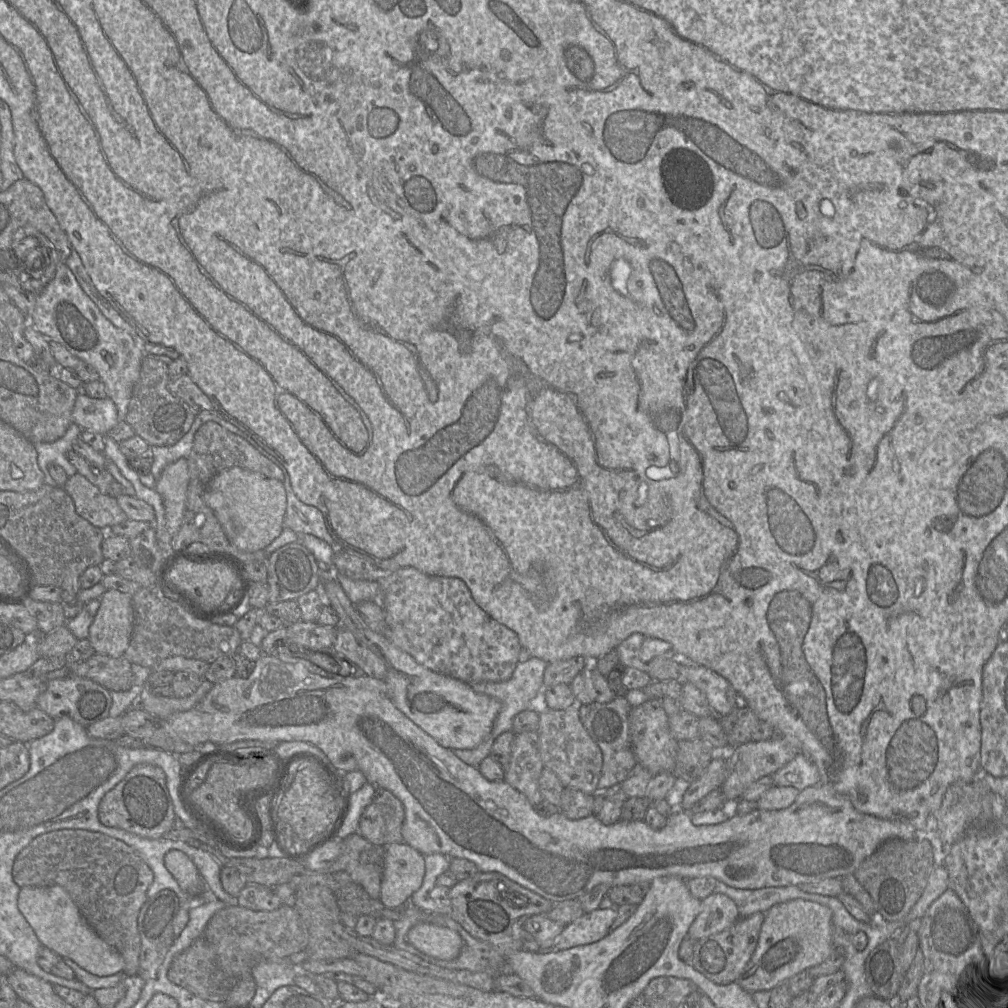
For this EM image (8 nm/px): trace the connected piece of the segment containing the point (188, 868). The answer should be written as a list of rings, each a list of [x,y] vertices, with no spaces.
[[[171,850],[164,857],[164,864],[180,888],[193,898],[214,897],[208,890],[193,861],[179,850]]]

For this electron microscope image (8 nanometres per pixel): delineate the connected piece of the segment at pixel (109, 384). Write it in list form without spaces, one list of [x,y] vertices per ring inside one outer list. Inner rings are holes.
[[[59,262],[54,278],[37,295],[29,324],[48,340],[60,343],[98,371],[107,396],[116,405],[118,421],[125,421],[134,386],[140,377],[144,351],[136,346],[127,332],[113,325],[102,314],[65,263]]]

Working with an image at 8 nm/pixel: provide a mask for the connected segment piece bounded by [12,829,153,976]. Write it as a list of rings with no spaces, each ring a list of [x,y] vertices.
[[[56,830],[37,836],[17,855],[12,875],[20,888],[62,886],[99,937],[122,955],[124,975],[138,975],[141,937],[137,921],[153,872],[134,848],[99,832]]]

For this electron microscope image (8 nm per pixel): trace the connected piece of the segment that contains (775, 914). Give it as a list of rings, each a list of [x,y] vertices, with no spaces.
[[[805,899],[776,904],[765,913],[756,949],[735,982],[751,994],[770,991],[796,974],[824,962],[833,948],[829,907]]]

